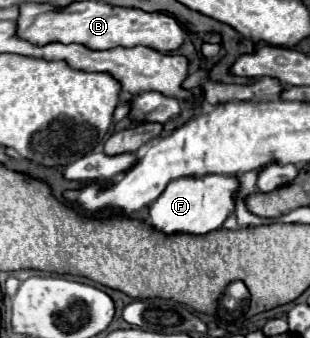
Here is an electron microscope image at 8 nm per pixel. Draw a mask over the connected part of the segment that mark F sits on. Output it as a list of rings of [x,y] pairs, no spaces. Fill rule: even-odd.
[[[207,174],[203,178],[179,178],[167,184],[163,194],[149,206],[147,222],[163,234],[207,234],[225,222],[233,212],[233,192],[237,190],[235,176]]]

